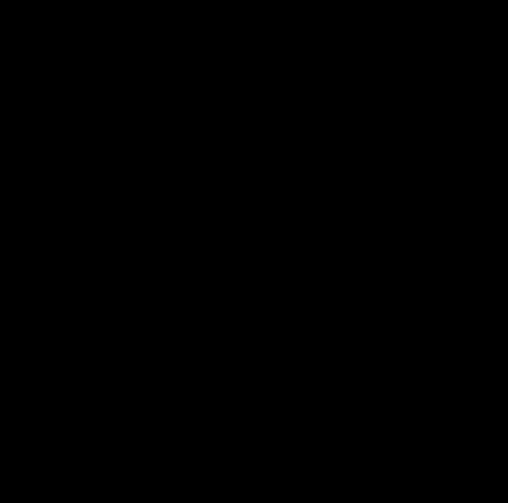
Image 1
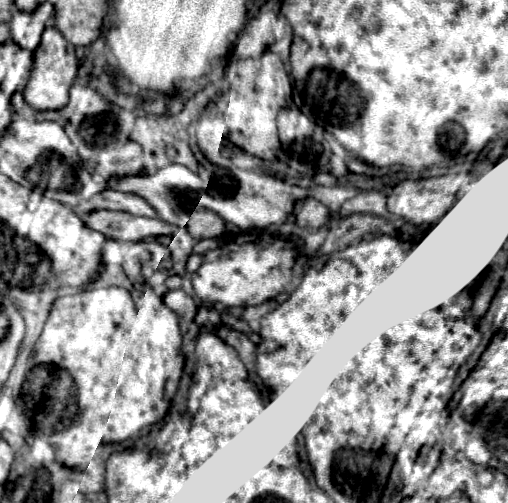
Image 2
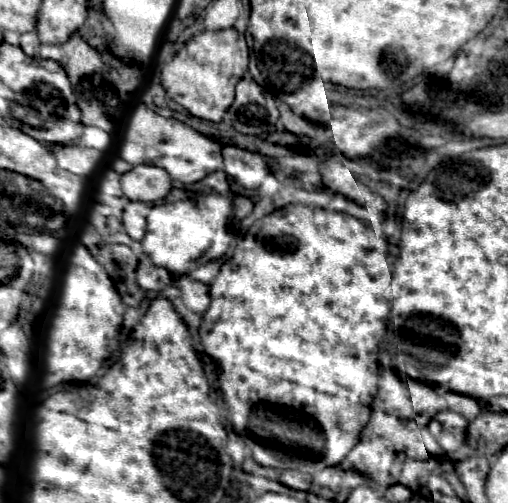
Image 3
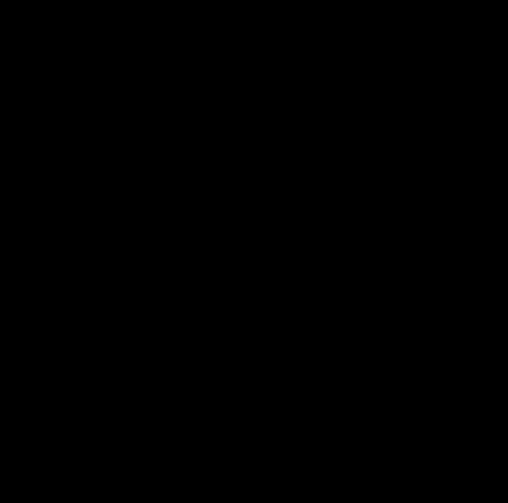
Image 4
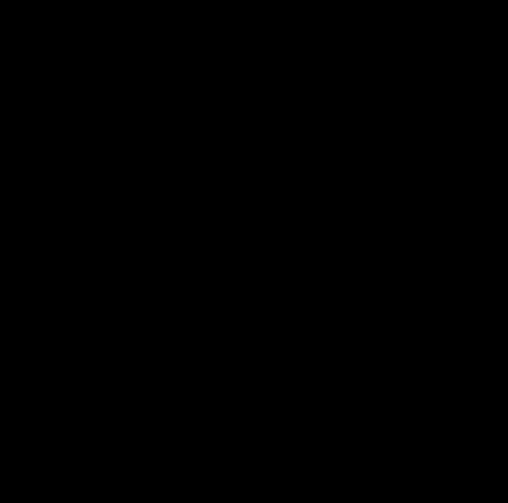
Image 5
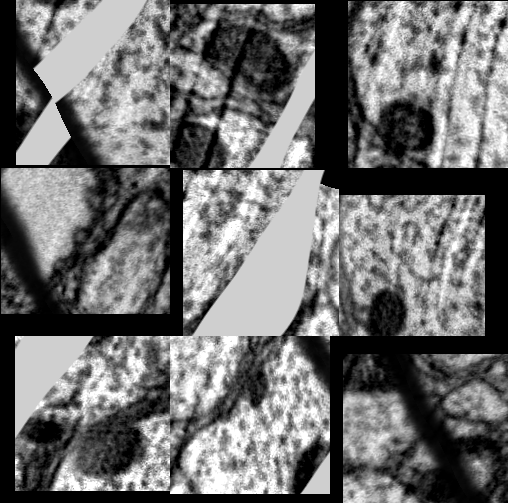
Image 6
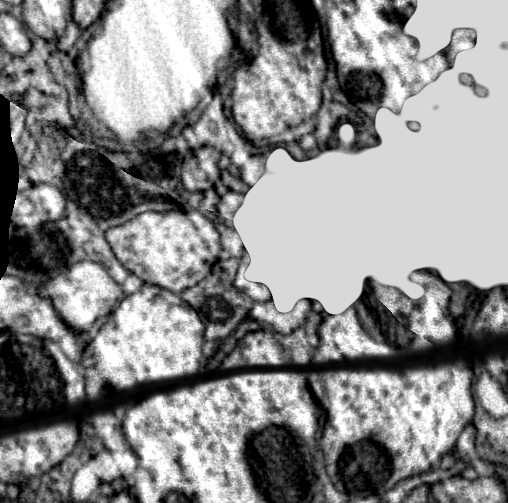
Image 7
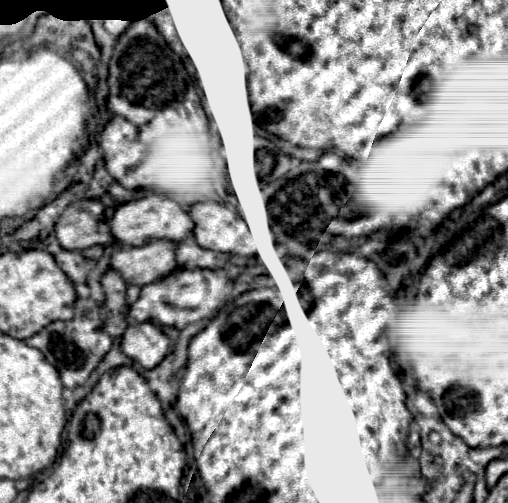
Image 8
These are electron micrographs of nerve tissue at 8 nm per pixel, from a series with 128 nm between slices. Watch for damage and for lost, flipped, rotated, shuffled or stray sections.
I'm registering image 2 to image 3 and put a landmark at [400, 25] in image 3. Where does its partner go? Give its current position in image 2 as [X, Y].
[461, 100]

